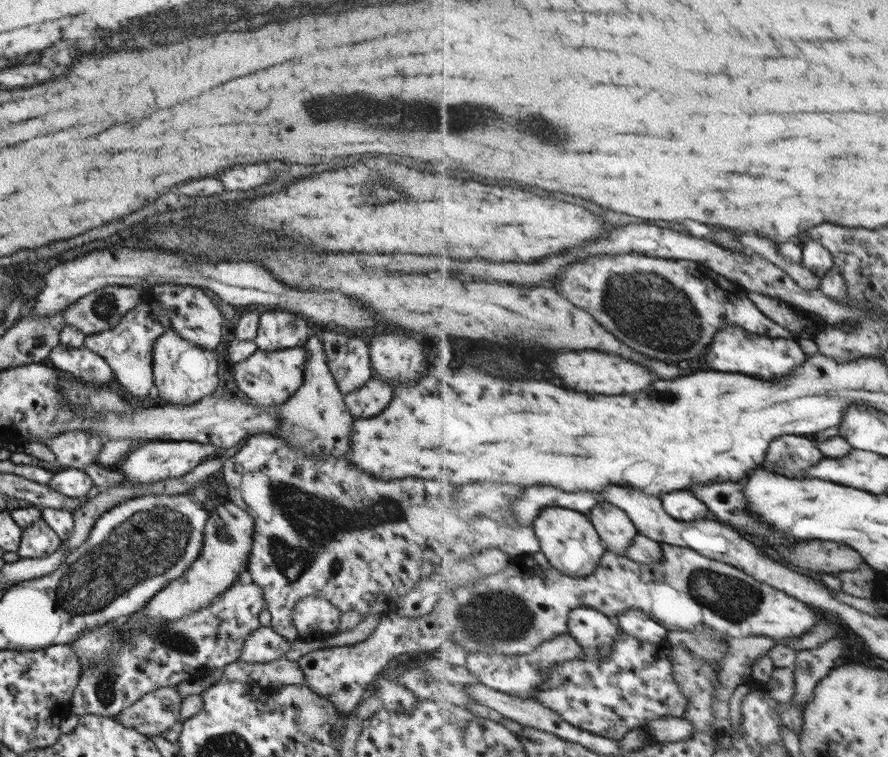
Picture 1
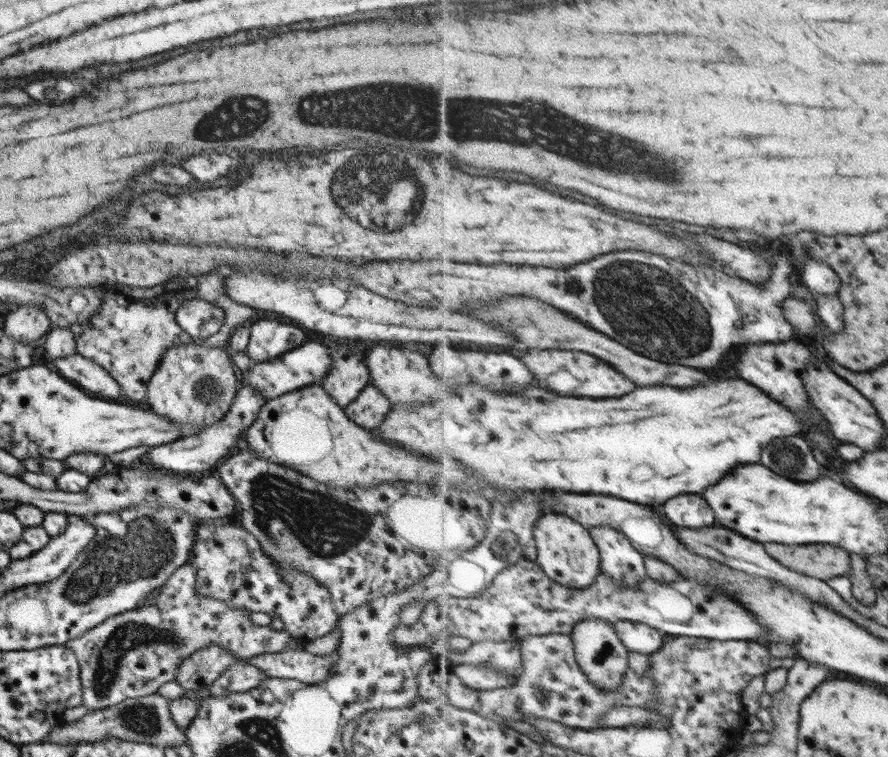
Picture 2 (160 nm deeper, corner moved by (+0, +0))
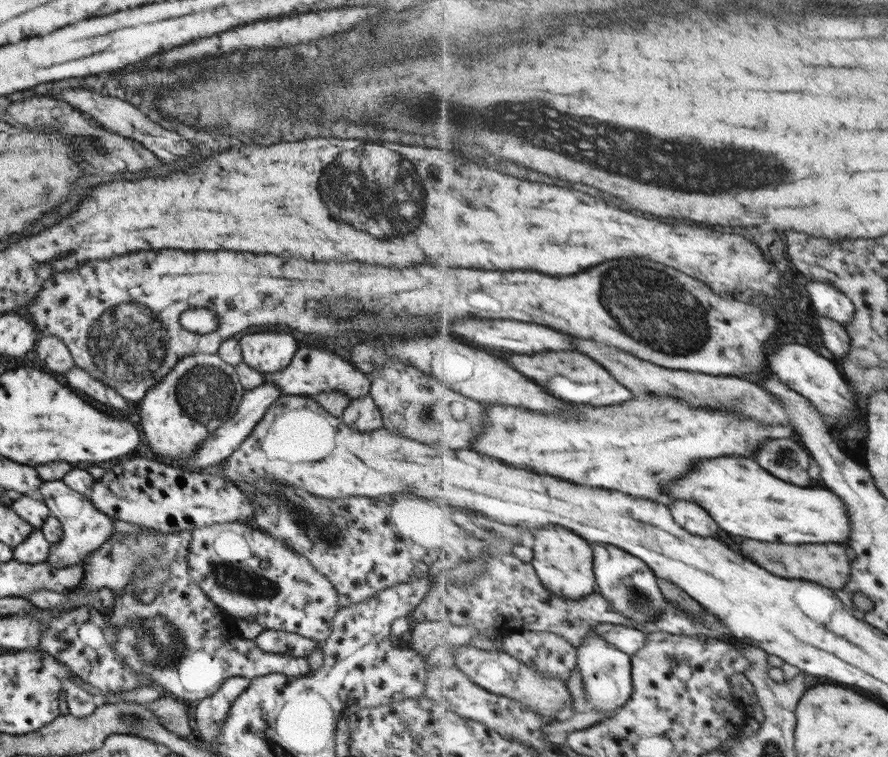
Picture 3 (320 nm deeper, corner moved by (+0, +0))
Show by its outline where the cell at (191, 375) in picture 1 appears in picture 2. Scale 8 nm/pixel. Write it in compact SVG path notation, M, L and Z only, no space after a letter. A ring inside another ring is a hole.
M180 344L166 348L155 372L146 384L145 402L155 415L171 423L185 423L191 429L213 425L231 407L237 390L237 371L220 348Z

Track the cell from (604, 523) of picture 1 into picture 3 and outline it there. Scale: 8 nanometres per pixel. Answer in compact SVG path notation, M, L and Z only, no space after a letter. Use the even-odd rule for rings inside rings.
M604 542L593 543L594 547L594 573L598 582L597 591L601 593L618 611L631 621L645 624L656 620L668 605L658 576L642 558L615 546Z

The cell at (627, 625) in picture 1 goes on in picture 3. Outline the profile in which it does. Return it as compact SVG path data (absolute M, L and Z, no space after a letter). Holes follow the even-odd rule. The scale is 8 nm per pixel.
M613 623L595 625L592 632L599 634L602 638L631 656L639 649L642 649L648 639L648 635L643 634L637 628Z

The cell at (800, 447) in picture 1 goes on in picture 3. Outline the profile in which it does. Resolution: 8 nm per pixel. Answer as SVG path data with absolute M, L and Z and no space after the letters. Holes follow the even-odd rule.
M783 438L783 440L773 440L763 454L759 454L759 464L765 470L771 470L777 478L783 478L785 482L797 484L797 486L809 486L811 476L809 476L809 466L811 466L811 456L805 452L804 444L797 444L795 440Z

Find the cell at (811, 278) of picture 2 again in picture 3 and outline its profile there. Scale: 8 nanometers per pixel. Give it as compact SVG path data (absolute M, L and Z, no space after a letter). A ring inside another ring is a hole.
M808 280L805 285L819 316L832 318L846 328L854 319L857 307L853 301L829 282Z

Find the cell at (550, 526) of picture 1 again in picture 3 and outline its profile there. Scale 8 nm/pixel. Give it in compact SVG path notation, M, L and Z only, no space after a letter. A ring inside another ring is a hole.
M560 525L537 529L533 534L530 545L534 550L534 557L531 563L545 588L574 601L597 591L592 543Z

